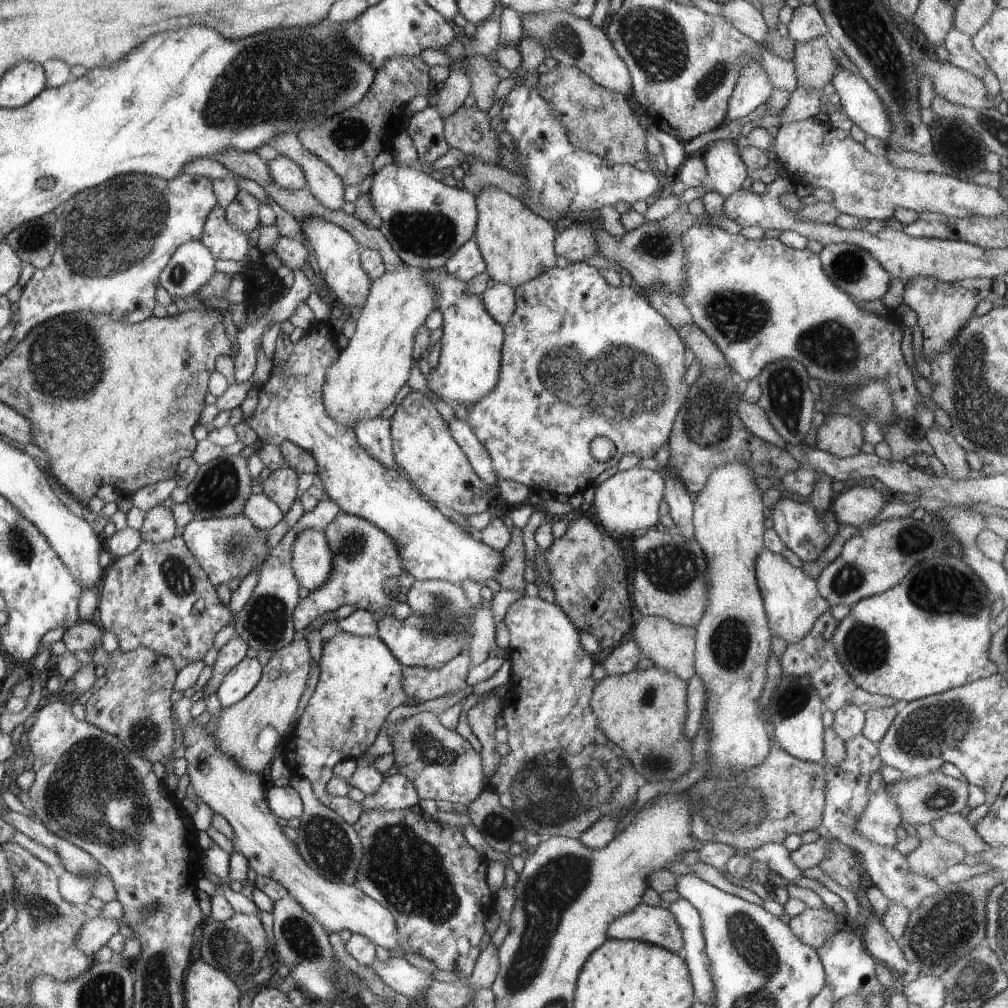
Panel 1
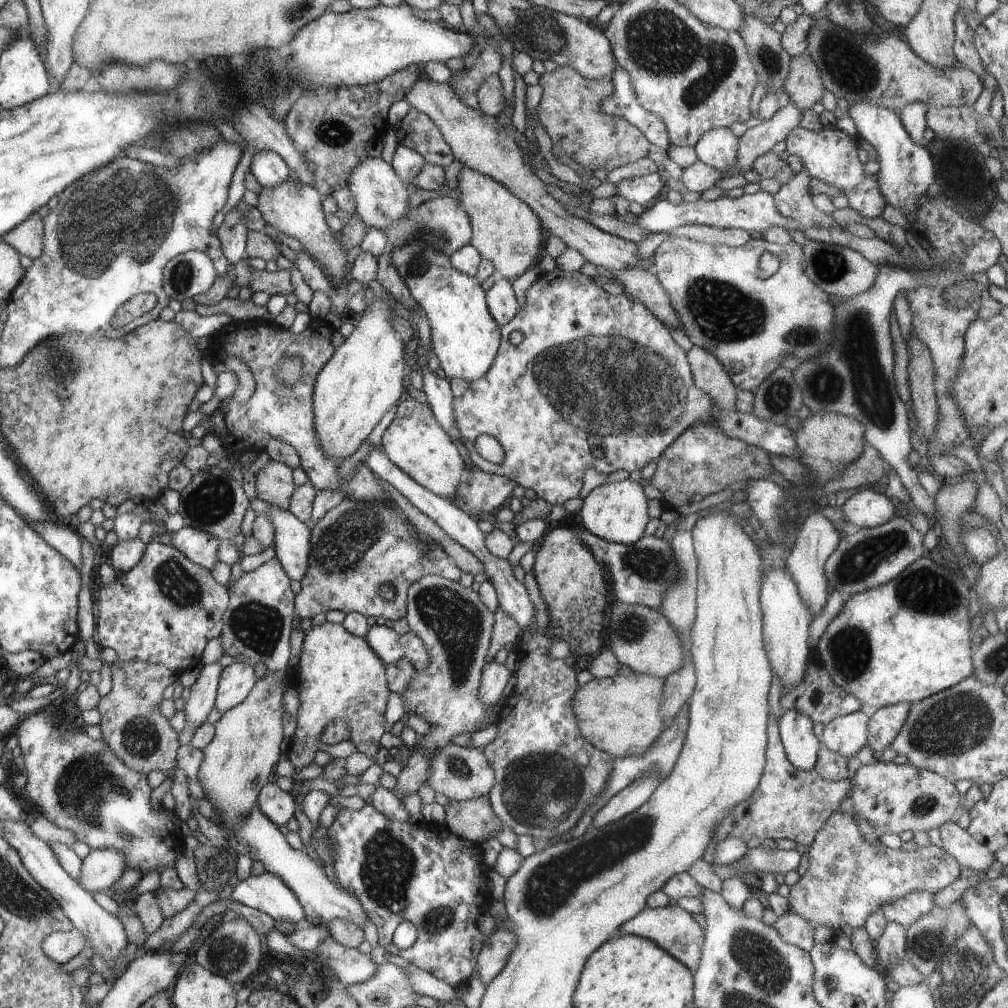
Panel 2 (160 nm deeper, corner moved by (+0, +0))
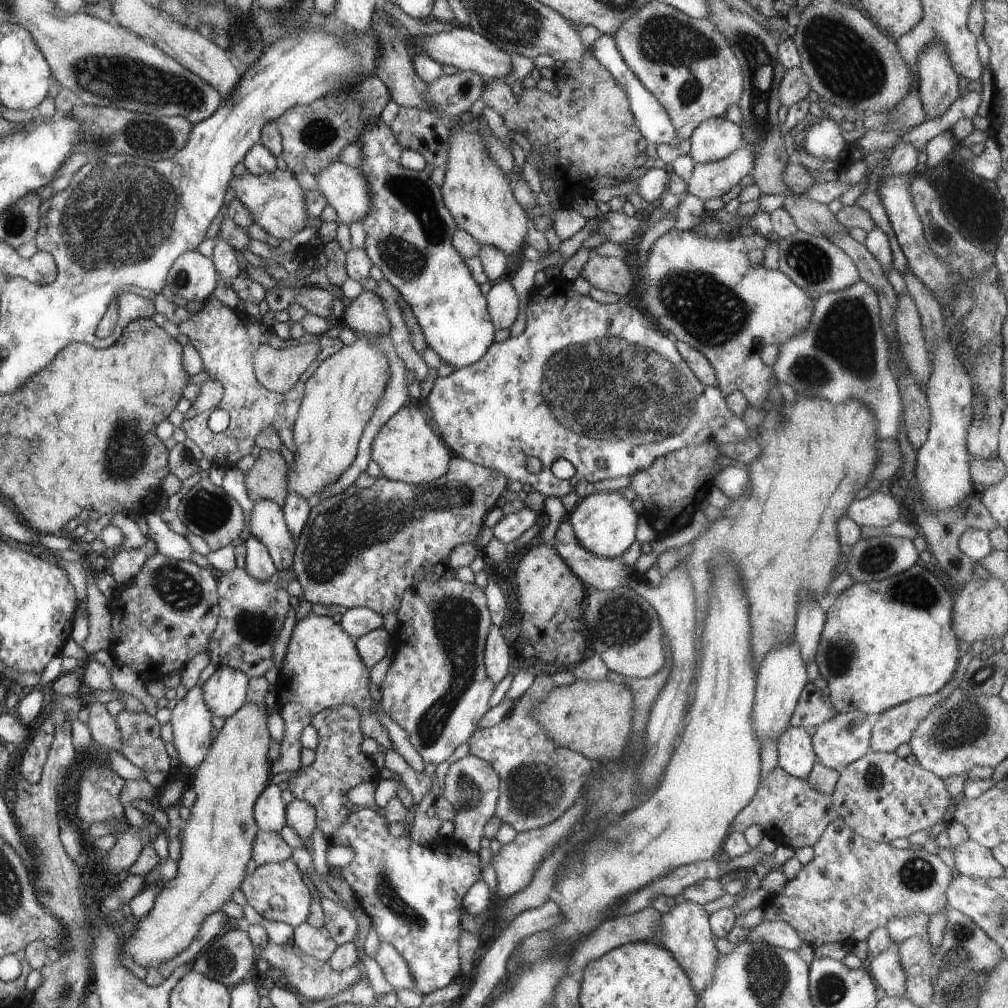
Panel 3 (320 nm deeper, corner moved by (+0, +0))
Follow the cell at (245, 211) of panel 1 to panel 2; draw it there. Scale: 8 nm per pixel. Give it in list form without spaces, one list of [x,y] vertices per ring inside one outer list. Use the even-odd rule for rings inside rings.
[[[231,210],[225,215],[216,235],[221,240],[222,252],[231,265],[245,258],[249,232],[249,228],[246,228],[242,215],[238,211]]]

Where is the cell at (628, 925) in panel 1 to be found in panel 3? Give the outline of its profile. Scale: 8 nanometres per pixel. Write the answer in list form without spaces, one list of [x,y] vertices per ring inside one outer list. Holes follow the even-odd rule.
[[[686,901],[674,905],[671,911],[661,916],[658,935],[660,946],[669,950],[678,964],[685,970],[691,980],[692,988],[698,995],[712,982],[714,971],[718,966],[719,950],[712,932],[711,917],[706,913],[703,905]]]

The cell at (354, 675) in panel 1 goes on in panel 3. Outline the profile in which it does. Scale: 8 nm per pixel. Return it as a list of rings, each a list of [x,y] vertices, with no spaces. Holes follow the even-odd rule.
[[[308,613],[298,620],[292,629],[286,656],[274,684],[278,694],[274,695],[273,700],[284,723],[285,737],[279,742],[280,756],[277,761],[271,761],[270,772],[296,772],[301,768],[302,730],[311,724],[312,718],[321,710],[334,705],[357,706],[363,712],[365,736],[376,740],[384,750],[391,748],[391,738],[371,708],[374,700],[370,694],[369,680],[370,668],[362,662],[356,640],[340,624],[334,622],[332,617]]]

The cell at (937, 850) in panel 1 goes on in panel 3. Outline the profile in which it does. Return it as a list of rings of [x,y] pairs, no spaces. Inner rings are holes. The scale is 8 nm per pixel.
[[[837,817],[824,830],[813,846],[814,857],[792,880],[787,880],[778,893],[769,893],[762,902],[764,921],[784,921],[790,925],[804,943],[822,946],[830,942],[842,942],[852,948],[855,942],[866,942],[876,929],[885,927],[892,919],[912,917],[924,913],[929,918],[947,906],[946,893],[950,884],[952,869],[938,855],[922,849],[898,849],[890,843],[877,843],[856,834],[842,818]]]

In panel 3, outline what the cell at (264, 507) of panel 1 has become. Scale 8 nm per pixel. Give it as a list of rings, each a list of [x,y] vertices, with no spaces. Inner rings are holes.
[[[250,536],[244,544],[247,548],[244,569],[260,582],[270,581],[271,578],[276,577],[276,565],[264,543]]]

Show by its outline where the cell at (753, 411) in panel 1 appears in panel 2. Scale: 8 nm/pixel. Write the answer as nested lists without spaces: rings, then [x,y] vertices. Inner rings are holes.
[[[693,346],[688,350],[687,359],[691,366],[696,386],[698,386],[700,390],[706,392],[706,394],[709,394],[715,400],[716,404],[719,407],[722,407],[725,411],[736,411],[735,398],[739,390],[733,385],[731,375],[723,369],[721,362],[715,356],[712,356],[707,350],[697,346]]]

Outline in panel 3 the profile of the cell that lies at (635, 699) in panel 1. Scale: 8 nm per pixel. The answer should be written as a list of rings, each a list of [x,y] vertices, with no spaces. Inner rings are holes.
[[[606,679],[581,681],[554,687],[550,694],[533,704],[533,721],[539,723],[550,740],[563,749],[584,754],[590,760],[604,760],[620,756],[626,750],[632,730],[634,701],[624,684]]]

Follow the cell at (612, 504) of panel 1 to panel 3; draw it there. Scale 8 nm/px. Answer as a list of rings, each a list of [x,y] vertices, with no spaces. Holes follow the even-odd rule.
[[[599,491],[584,497],[582,502],[571,510],[568,518],[579,545],[602,558],[620,558],[636,541],[636,526],[639,518],[632,509],[631,502],[622,496],[622,491],[611,494]]]

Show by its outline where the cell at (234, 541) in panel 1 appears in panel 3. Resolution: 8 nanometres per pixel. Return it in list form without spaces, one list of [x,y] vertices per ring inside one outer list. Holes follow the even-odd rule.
[[[158,511],[146,514],[147,539],[156,544],[156,550],[162,556],[177,561],[190,561],[190,554],[193,551],[190,542],[186,537],[170,530],[160,515]]]

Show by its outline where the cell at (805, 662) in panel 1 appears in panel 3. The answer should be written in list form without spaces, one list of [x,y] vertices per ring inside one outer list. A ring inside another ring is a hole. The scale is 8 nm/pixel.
[[[808,683],[800,693],[794,714],[790,719],[792,727],[805,729],[821,725],[830,720],[838,712],[831,706],[828,698],[822,699],[822,694],[814,684]],[[824,701],[827,702],[824,702]],[[832,707],[832,708],[831,708]]]

